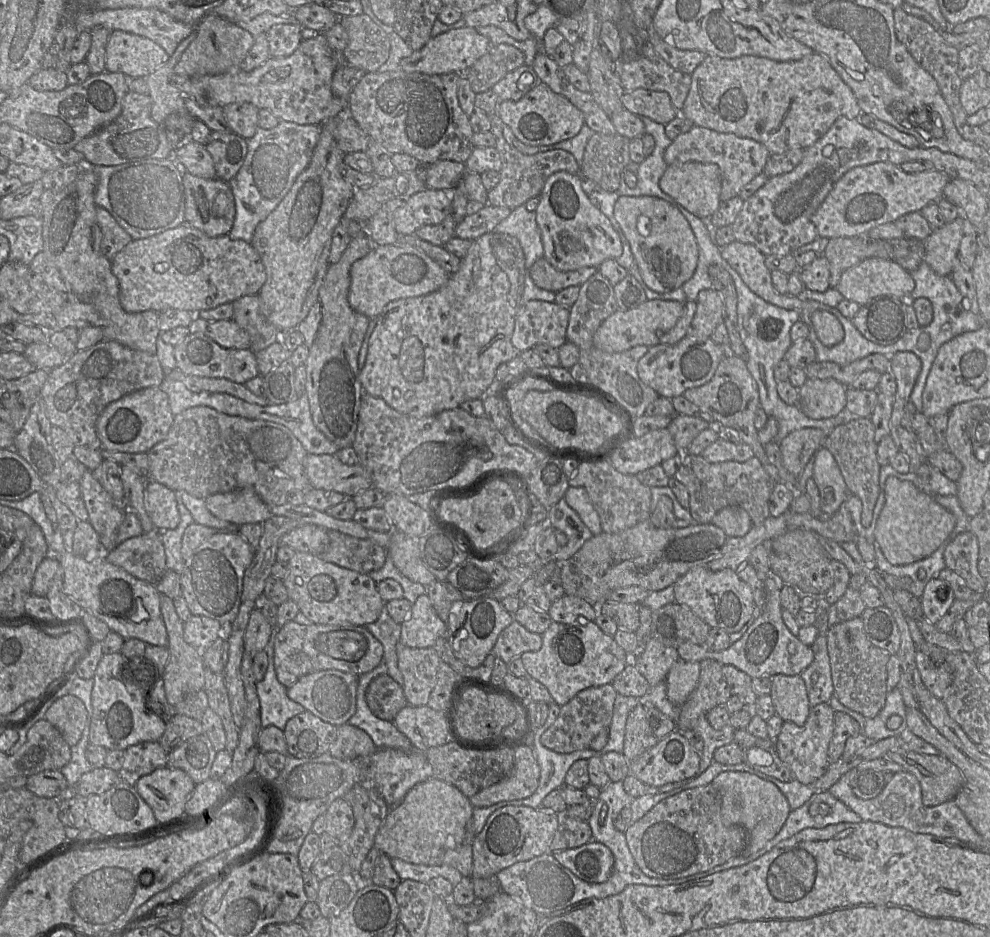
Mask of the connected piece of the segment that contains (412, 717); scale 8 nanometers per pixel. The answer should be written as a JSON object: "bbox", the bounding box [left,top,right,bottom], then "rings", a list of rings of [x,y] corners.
{"bbox":[394,704,450,752],"rings":[[[407,704],[395,717],[394,724],[410,740],[416,750],[426,752],[450,741],[450,730],[443,712],[438,712],[429,705],[411,706]]]}

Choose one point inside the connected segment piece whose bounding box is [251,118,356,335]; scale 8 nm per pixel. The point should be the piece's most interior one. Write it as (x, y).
(294, 240)

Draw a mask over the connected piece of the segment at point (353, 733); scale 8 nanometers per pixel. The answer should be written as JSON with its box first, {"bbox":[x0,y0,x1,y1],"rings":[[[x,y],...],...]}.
{"bbox":[329,723,377,760],"rings":[[[345,723],[338,726],[338,736],[329,753],[335,758],[354,760],[370,756],[377,749],[367,732]]]}

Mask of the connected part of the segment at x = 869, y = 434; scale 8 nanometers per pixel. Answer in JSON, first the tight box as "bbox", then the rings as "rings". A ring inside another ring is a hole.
{"bbox":[823,418,880,527],"rings":[[[853,418],[836,426],[828,435],[823,447],[834,456],[846,485],[851,494],[862,502],[861,522],[869,527],[873,519],[874,508],[880,493],[880,468],[877,459],[877,445],[875,427],[870,418]]]}

